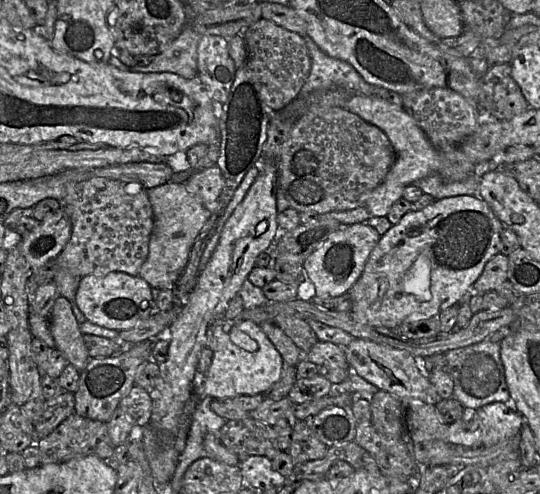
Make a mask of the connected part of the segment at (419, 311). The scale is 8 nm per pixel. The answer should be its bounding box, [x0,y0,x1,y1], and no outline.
[348,195,503,328]

